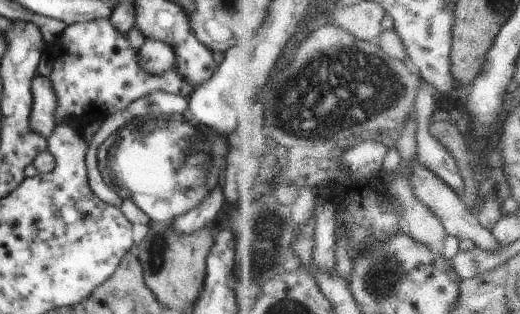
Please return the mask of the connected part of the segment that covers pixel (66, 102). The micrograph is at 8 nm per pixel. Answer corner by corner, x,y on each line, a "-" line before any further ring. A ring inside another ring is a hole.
97,19
86,23
71,23
65,27
59,37
59,56
53,64
55,70
51,72
50,81
58,98
56,108
56,122
67,122
69,119
79,120
81,126
119,111
125,110
131,102
149,95
155,91
165,91
183,95
185,98
191,94
193,88
175,69
167,70
161,74
149,74
138,63
138,51
128,43
127,35
120,34
111,25
110,20

